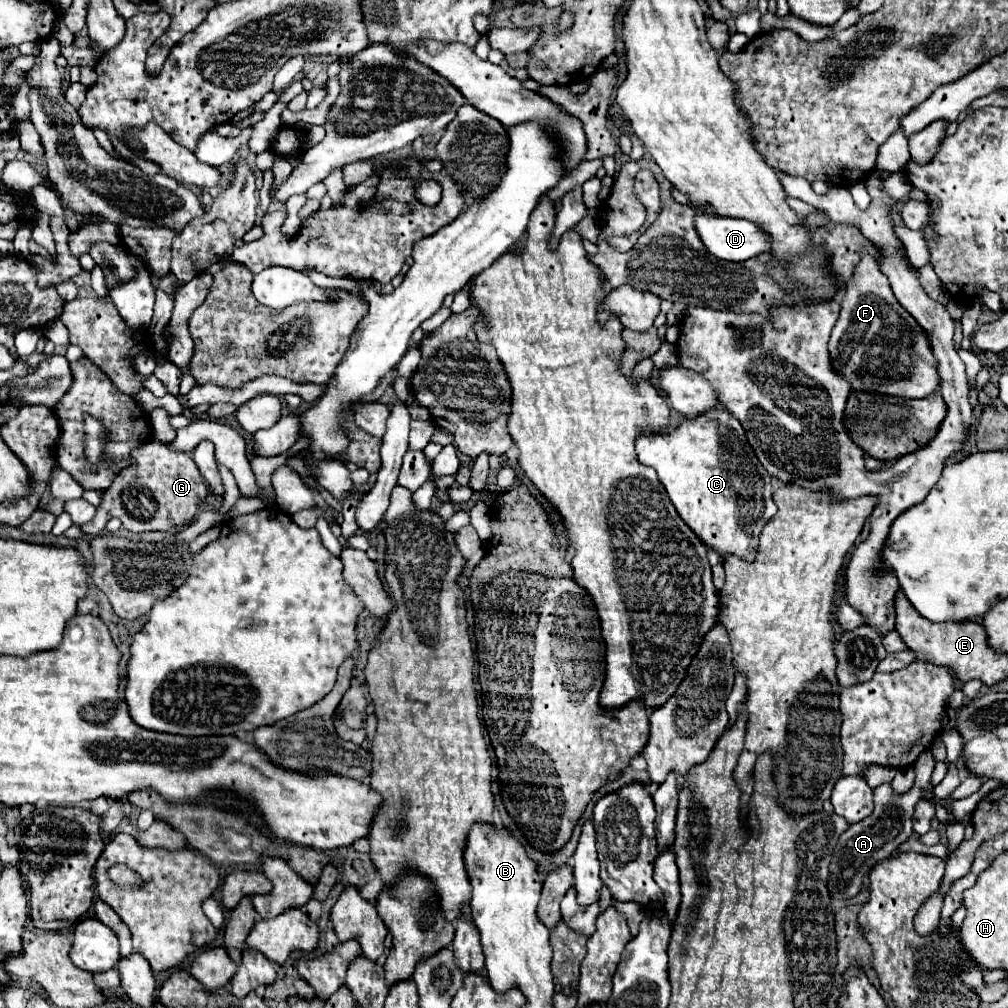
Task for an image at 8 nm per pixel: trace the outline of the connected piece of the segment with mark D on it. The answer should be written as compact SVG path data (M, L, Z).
M695 217L695 227L707 251L725 261L747 261L771 249L767 231L747 219L733 217Z

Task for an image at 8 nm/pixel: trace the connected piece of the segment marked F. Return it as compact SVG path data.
M869 253L861 257L841 307L839 321L831 331L829 353L833 367L845 373L853 391L921 399L939 387L937 359L929 347L929 335L925 335L913 315L897 303L887 277Z

